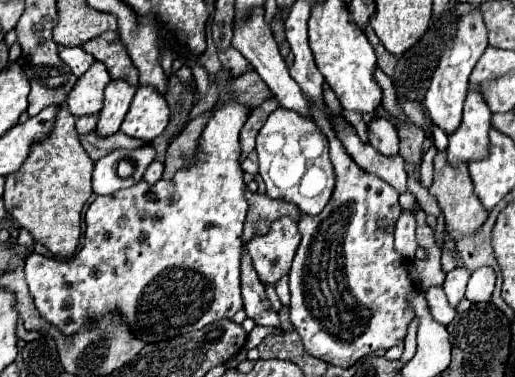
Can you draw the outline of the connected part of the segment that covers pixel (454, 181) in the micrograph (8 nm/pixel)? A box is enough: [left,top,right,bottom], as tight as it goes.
[430,152,488,240]

